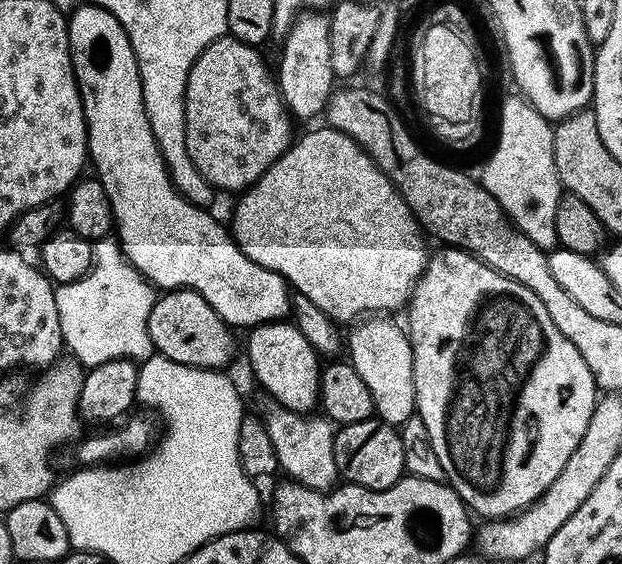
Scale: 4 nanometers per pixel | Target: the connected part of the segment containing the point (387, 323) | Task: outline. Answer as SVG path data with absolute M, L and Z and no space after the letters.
M364 318L352 329L353 332L346 336L346 356L348 352L347 359L352 368L358 370L358 378L362 378L370 389L375 415L385 424L404 425L416 412L412 343L408 340L407 331L401 325L399 328L392 318Z

